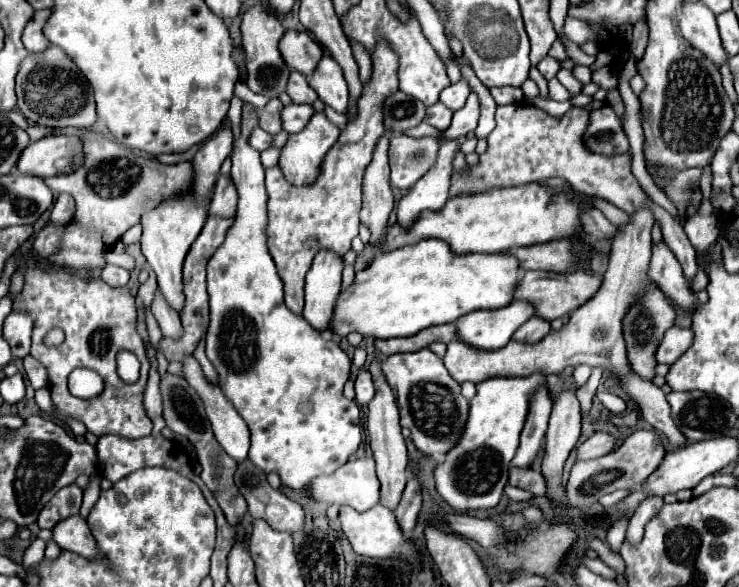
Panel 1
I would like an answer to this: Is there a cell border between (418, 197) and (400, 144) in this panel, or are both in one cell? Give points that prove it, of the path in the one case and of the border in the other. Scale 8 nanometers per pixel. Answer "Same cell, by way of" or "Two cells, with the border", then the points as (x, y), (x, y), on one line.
Two cells, with the border (403, 193), (411, 190), (435, 166), (441, 142)

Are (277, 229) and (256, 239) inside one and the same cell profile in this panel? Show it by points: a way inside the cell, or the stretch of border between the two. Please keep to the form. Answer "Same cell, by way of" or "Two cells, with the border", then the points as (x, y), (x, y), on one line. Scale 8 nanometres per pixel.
Two cells, with the border (265, 169), (265, 186), (269, 197), (267, 204), (269, 221), (266, 229), (268, 247), (278, 275), (284, 282), (285, 304), (292, 311)

